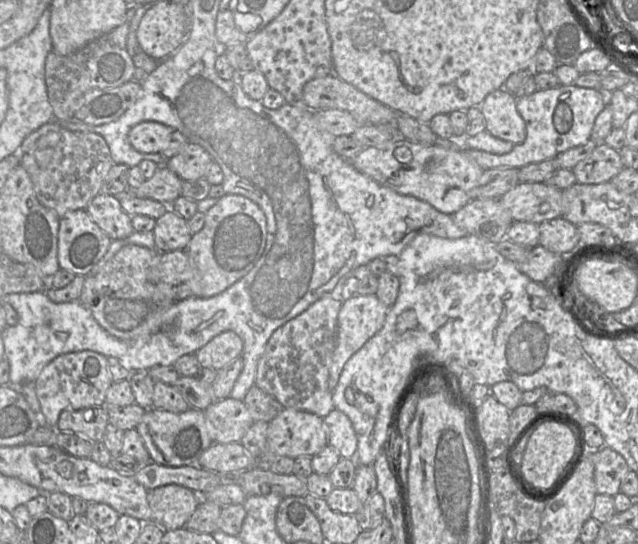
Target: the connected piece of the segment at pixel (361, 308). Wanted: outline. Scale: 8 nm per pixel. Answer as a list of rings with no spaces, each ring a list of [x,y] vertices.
[[[354,295],[342,302],[338,314],[337,343],[332,355],[328,379],[332,392],[338,384],[345,363],[383,327],[388,310],[389,307],[376,295]]]

